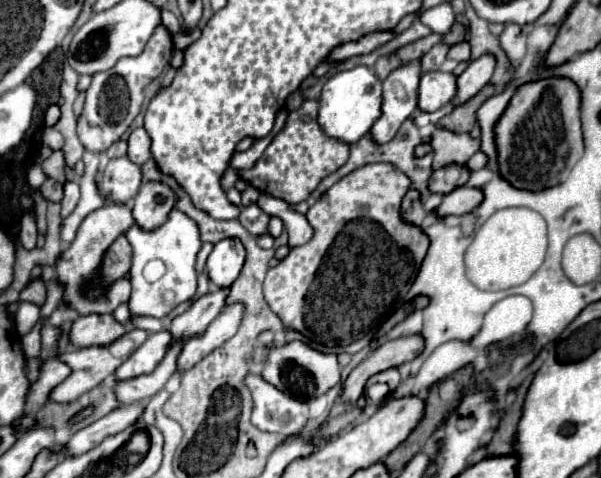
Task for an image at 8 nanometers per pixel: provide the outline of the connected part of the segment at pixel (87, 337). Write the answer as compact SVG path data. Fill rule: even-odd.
M88 315L72 323L68 339L74 347L100 347L110 345L124 333L124 325L114 321L112 315Z

